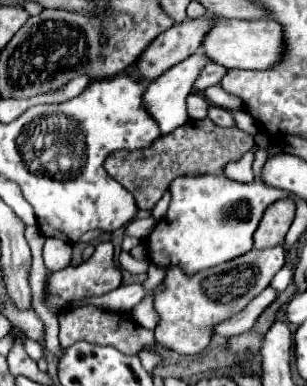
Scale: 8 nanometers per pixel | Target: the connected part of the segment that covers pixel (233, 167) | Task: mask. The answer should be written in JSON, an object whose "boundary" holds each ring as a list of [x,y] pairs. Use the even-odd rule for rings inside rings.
{"boundary":[[[249,151],[247,155],[243,155],[237,163],[227,163],[227,167],[223,169],[223,175],[227,179],[239,181],[239,183],[251,183],[253,181],[251,163],[253,163],[253,151]]]}

